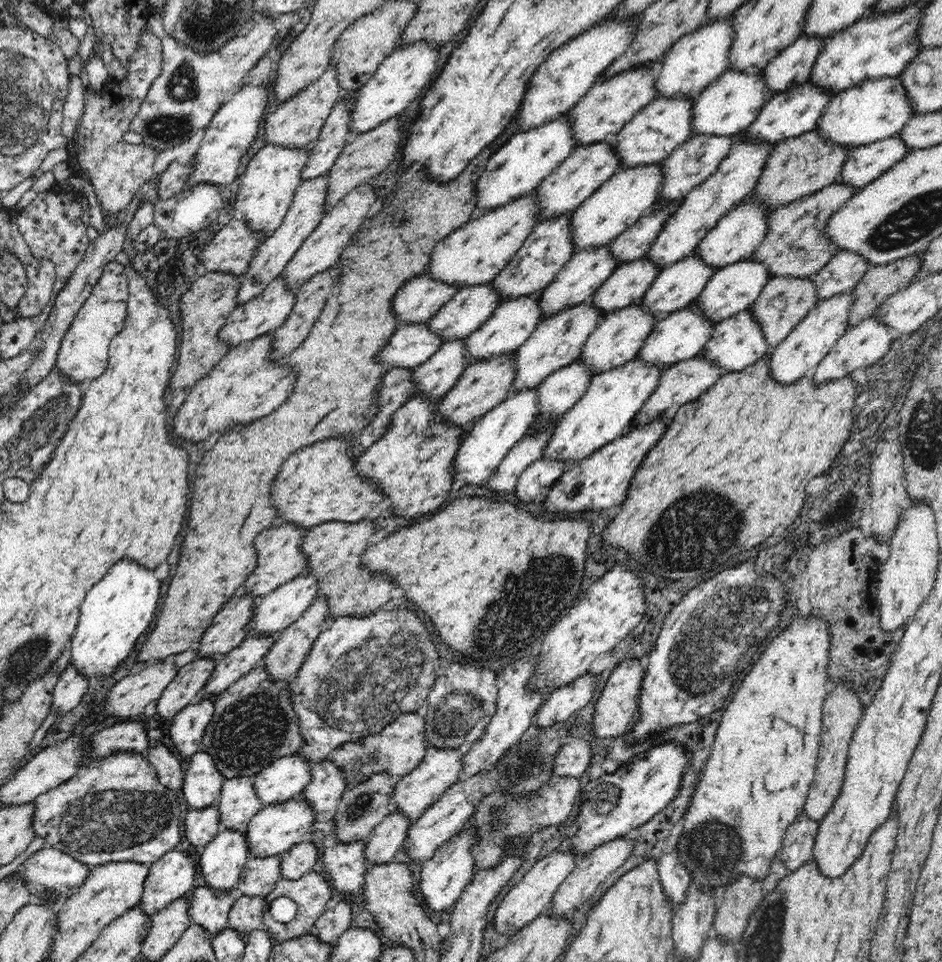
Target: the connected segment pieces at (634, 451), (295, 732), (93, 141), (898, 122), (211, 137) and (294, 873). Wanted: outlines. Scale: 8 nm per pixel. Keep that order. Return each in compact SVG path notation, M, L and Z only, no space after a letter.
M666 410L652 422L638 424L638 426L632 425L623 437L610 441L602 448L597 448L596 451L570 465L551 487L545 504L548 511L563 512L569 516L569 513L582 510L608 510L620 505L628 497L632 478L636 470L642 466L646 454L665 438L672 422L672 412Z
M261 663L216 696L212 720L199 745L200 751L210 753L229 779L239 776L254 778L274 760L298 753L302 744L304 737L292 703L290 680L270 680L268 667Z
M149 27L142 28L138 48L129 58L125 78L121 81L108 78L99 91L91 90L90 97L85 100L83 115L75 134L79 153L69 160L82 176L84 173L89 175L107 217L127 208L138 190L154 174L154 163L162 150L158 147L154 149L148 143L128 143L124 140L124 134L130 130L129 125L148 98L150 86L162 74L162 60L162 41Z
M901 76L880 77L862 81L836 93L822 112L817 128L834 143L844 143L854 148L898 135L914 115L914 107Z
M262 80L260 84L248 83L239 89L215 112L196 152L196 163L186 179L188 188L196 183L216 183L222 187L236 178L242 158L250 150L272 107L271 84L273 80Z
M312 841L301 842L282 854L282 875L284 879L298 880L313 871L320 858L316 844Z

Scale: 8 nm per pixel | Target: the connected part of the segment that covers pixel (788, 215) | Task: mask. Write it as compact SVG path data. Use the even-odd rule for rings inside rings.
M836 181L812 194L801 196L791 200L789 203L773 208L768 216L768 232L762 240L752 259L762 261L772 277L774 276L814 276L820 269L824 268L834 254L839 250L838 243L826 233L828 220L846 206L846 202L852 199L859 191L858 187Z

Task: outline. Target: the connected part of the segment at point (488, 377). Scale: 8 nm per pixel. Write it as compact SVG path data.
M516 351L498 353L496 356L474 362L469 368L466 368L465 374L455 388L442 398L438 413L447 422L454 422L462 428L469 428L476 423L479 417L497 404L504 402L512 394L517 373Z

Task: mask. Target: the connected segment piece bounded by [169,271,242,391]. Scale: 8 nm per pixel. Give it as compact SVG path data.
M210 271L194 282L191 289L181 298L182 338L178 368L169 385L170 390L189 390L196 382L207 376L212 368L222 361L231 349L230 343L220 339L220 330L239 305L238 292L242 286L241 275L224 271Z

